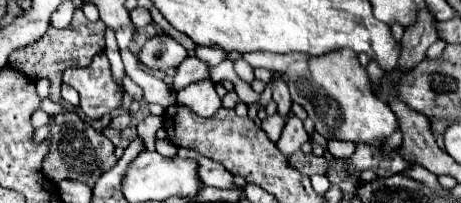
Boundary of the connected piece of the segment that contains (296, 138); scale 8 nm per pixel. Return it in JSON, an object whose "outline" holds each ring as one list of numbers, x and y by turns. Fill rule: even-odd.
{"outline":[[293,116,293,118,287,118,287,124,285,124,283,132,281,132,277,148,285,156,285,160,289,160,301,148,301,144,305,140,309,140,309,136,307,136,307,132,303,128,303,122,297,116]]}

